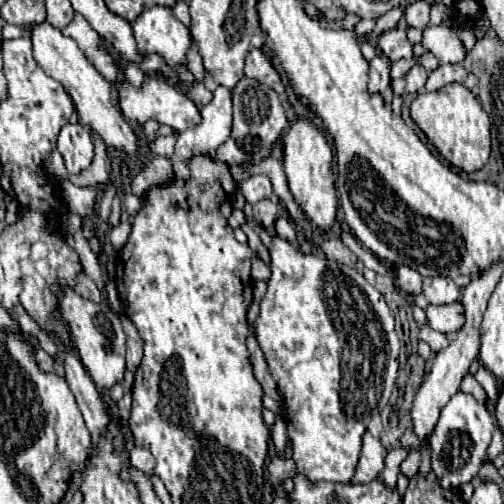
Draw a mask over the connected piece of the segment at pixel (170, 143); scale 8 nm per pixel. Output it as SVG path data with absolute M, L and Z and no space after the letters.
M175 135L169 137L157 137L153 143L153 153L163 155L163 157L171 157L173 155L173 147L175 147Z

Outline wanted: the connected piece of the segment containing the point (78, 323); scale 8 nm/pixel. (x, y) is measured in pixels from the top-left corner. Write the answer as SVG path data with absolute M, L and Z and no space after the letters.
M71 287L59 289L59 313L71 331L71 341L75 343L81 363L95 381L99 389L111 389L123 379L125 373L125 333L119 317L109 305L99 305L79 297Z

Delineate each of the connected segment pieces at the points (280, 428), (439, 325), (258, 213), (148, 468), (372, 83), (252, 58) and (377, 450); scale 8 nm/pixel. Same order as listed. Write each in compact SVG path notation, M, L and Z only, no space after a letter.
M277 417L275 419L275 427L273 427L273 433L271 433L271 437L273 437L273 443L275 443L275 449L279 451L279 455L283 455L283 449L285 449L285 441L287 441L287 437L285 437L285 421L281 419L281 417Z
M459 301L449 305L429 305L425 313L429 325L441 333L455 333L461 329L461 323L465 323L463 307Z
M263 199L253 205L253 217L259 221L265 229L273 231L273 223L277 219L277 205L271 199Z
M131 447L131 449L129 449L129 461L131 461L133 467L137 467L139 471L143 471L145 475L153 475L155 459L153 459L153 455L151 455L149 449Z
M377 55L369 63L369 93L381 93L385 87L389 87L389 61L383 55Z
M253 49L253 51L247 55L245 75L251 77L251 79L257 79L259 83L275 89L281 97L285 97L283 79L281 79L281 75L279 75L279 71L273 67L271 59L265 55L263 49Z
M365 431L361 457L357 463L355 477L353 477L355 483L369 483L369 481L377 479L379 473L383 471L383 457L385 457L385 449L383 449L381 441L375 439L369 431Z

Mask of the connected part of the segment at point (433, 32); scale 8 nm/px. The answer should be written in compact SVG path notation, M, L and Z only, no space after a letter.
M431 25L423 29L423 47L431 51L441 63L461 63L467 55L467 49L453 33L451 27Z

